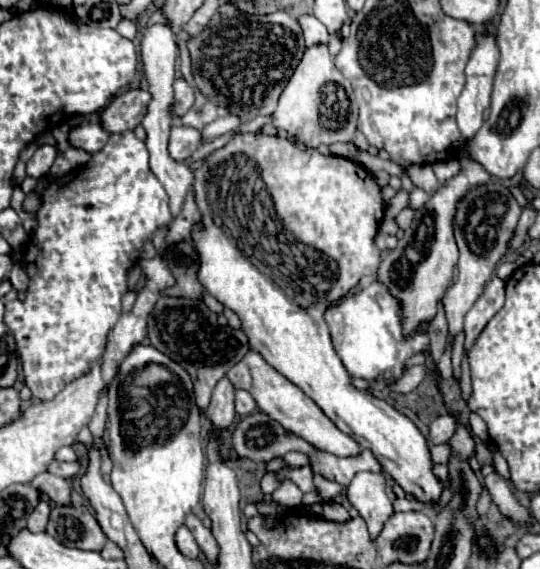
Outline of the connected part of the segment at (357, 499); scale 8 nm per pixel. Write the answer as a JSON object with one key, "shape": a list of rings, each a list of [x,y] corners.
{"shape":[[[356,473],[348,485],[348,501],[366,521],[372,541],[380,535],[384,523],[394,513],[384,481],[386,477],[382,473]]]}

